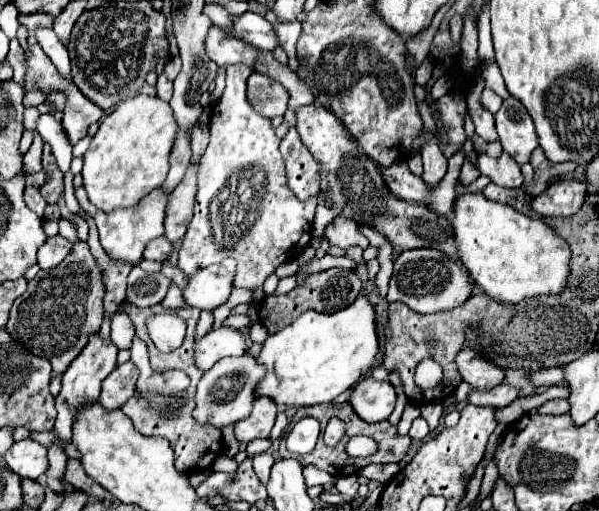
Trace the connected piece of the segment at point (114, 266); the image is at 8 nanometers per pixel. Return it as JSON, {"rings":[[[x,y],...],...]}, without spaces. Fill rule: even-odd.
{"rings":[[[82,212],[89,225],[87,243],[94,256],[97,266],[102,270],[102,280],[104,280],[104,316],[112,318],[118,306],[126,300],[126,276],[130,272],[130,264],[126,262],[114,262],[106,256],[99,240],[96,224],[86,212]]]}

